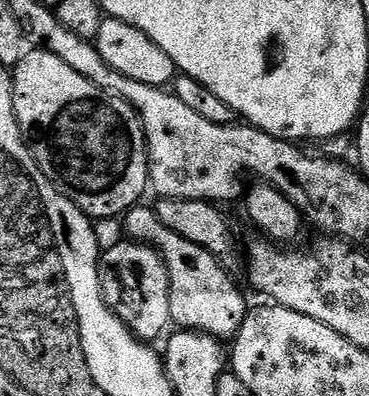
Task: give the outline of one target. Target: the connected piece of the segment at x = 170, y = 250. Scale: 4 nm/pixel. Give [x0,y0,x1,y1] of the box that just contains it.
[123,203,247,339]

